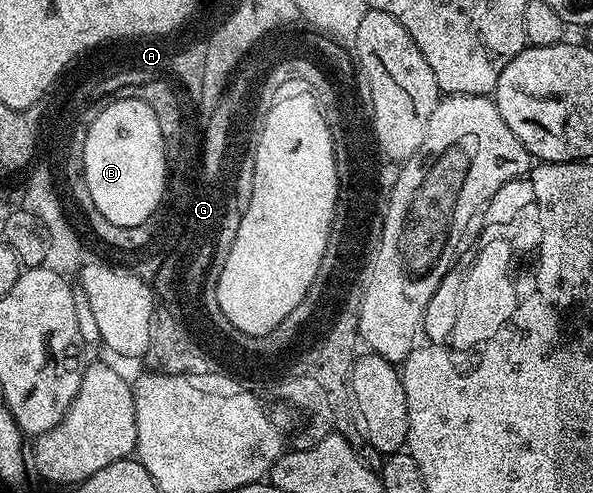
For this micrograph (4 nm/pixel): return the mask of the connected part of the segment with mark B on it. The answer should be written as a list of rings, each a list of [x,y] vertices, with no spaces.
[[[129,97],[115,98],[113,101],[107,102],[105,106],[101,108],[99,115],[91,122],[90,127],[87,129],[87,137],[83,147],[83,175],[87,181],[90,202],[96,205],[98,212],[100,212],[115,229],[133,229],[139,227],[139,225],[150,216],[150,206],[157,202],[156,196],[160,193],[160,169],[164,162],[164,151],[164,140],[160,133],[160,124],[157,120],[156,113],[149,104],[142,99]]]

